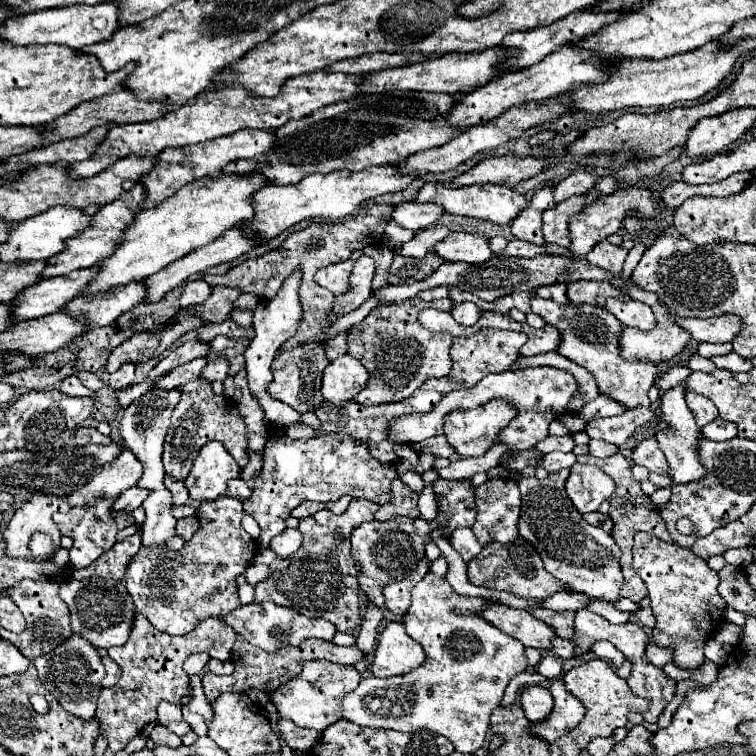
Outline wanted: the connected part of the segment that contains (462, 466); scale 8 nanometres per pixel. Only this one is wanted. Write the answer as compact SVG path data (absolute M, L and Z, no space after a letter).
M493 446L485 456L479 458L461 458L451 462L447 468L436 469L441 478L447 480L459 480L459 478L473 478L479 472L489 472L489 468L495 468L499 464L499 456L505 452L505 446Z

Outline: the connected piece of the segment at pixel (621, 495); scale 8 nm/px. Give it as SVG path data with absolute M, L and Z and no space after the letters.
M617 452L617 454L609 456L609 458L603 458L603 460L601 460L601 458L593 458L591 454L585 454L585 456L577 456L577 462L599 466L599 468L601 468L603 472L607 472L607 474L615 480L615 484L617 484L615 494L611 496L609 516L613 518L613 532L611 532L611 536L615 538L615 542L619 544L619 548L621 548L621 552L623 552L623 556L621 556L621 568L623 568L625 584L623 584L623 588L621 588L621 596L623 596L623 598L629 598L629 600L633 600L633 602L639 604L639 600L643 600L643 598L647 596L647 586L643 586L643 580L637 576L637 573L632 568L634 536L635 532L645 530L645 532L649 532L649 534L657 534L657 538L663 538L663 540L667 540L667 542L673 542L673 540L671 540L671 534L667 532L665 522L663 522L663 518L661 518L661 510L649 500L649 496L645 496L645 494L641 492L641 484L639 484L639 480L633 478L633 474L631 474L631 464L629 464L629 460L627 460L621 452Z

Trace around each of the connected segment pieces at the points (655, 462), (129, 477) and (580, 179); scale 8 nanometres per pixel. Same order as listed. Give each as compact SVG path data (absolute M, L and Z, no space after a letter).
M647 438L643 440L635 450L633 450L633 462L639 466L645 466L649 472L655 474L669 474L669 466L667 466L667 458L661 452L661 448L657 446L655 438Z
M123 450L111 466L103 466L103 470L83 488L67 494L69 506L95 506L101 498L115 498L127 488L133 488L143 472L141 462L131 454L131 450Z
M577 168L565 180L555 184L555 200L563 202L573 194L585 194L593 186L595 186L595 176L585 168Z

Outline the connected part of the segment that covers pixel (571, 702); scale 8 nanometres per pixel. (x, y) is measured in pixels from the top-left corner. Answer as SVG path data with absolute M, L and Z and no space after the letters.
M561 678L553 680L549 692L553 694L553 700L555 700L553 712L545 722L531 724L531 728L539 738L543 736L543 740L555 742L555 738L571 732L583 720L585 710L583 710L583 704L577 702L577 698L565 690Z

